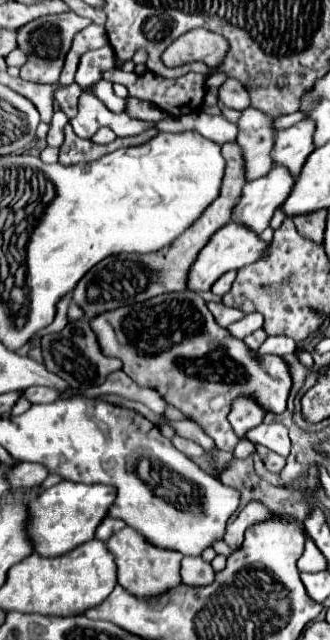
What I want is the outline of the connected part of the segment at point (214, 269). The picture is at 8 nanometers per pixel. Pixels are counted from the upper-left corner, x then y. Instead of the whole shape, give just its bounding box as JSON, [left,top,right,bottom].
[187,223,267,291]

